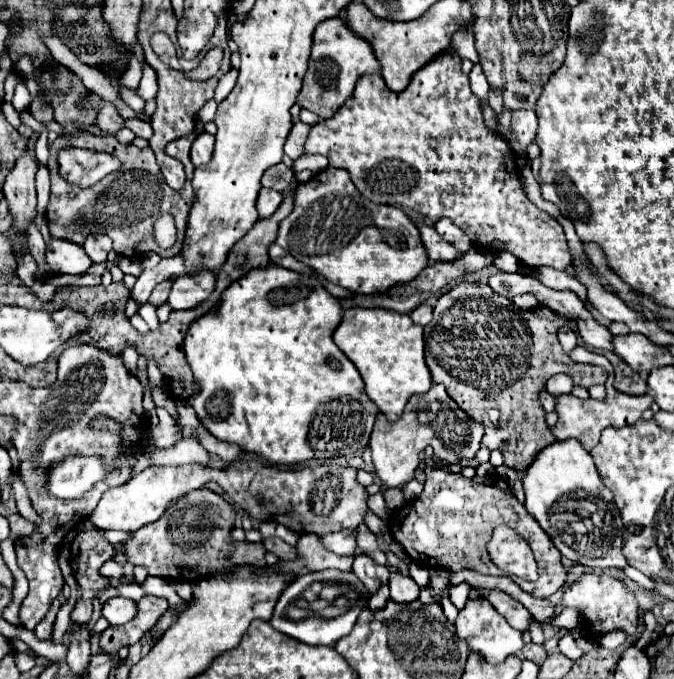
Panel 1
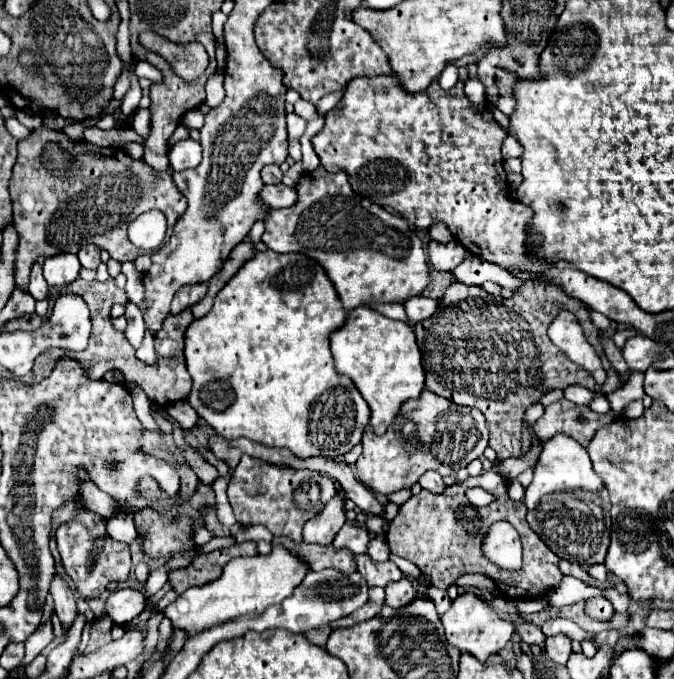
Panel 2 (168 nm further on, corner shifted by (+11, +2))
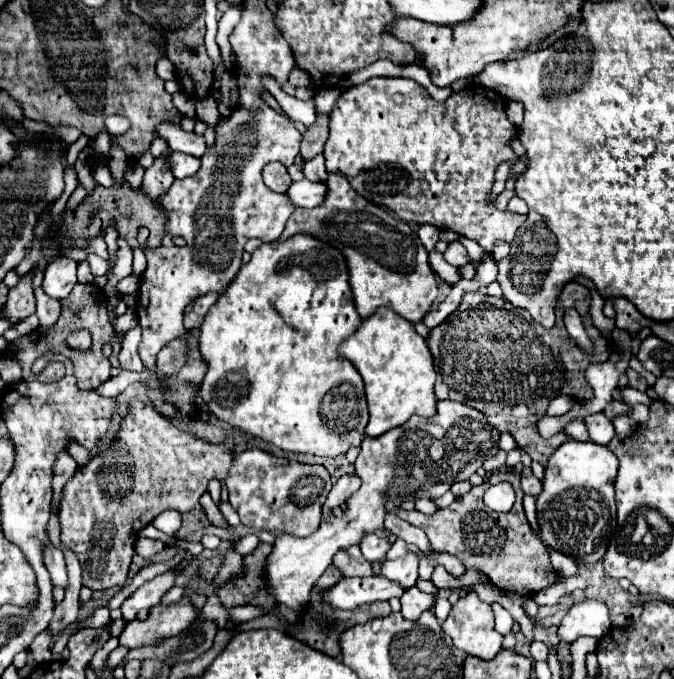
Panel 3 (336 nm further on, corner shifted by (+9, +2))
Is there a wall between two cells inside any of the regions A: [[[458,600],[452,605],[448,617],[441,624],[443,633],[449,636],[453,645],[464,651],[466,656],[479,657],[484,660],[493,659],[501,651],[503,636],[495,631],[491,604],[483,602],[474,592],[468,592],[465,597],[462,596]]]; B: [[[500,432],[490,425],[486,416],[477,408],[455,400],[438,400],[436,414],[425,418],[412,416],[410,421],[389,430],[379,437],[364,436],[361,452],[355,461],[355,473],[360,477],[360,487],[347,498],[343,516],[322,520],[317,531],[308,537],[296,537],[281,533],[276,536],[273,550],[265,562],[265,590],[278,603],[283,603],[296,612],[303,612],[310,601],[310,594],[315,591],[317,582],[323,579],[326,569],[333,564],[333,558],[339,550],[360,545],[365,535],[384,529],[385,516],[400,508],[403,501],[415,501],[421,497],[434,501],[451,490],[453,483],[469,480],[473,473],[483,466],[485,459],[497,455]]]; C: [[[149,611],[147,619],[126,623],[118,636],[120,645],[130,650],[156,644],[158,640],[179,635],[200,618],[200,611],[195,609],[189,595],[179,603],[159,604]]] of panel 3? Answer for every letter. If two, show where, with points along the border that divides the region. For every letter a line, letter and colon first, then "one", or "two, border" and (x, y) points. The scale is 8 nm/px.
A: one
B: one
C: one

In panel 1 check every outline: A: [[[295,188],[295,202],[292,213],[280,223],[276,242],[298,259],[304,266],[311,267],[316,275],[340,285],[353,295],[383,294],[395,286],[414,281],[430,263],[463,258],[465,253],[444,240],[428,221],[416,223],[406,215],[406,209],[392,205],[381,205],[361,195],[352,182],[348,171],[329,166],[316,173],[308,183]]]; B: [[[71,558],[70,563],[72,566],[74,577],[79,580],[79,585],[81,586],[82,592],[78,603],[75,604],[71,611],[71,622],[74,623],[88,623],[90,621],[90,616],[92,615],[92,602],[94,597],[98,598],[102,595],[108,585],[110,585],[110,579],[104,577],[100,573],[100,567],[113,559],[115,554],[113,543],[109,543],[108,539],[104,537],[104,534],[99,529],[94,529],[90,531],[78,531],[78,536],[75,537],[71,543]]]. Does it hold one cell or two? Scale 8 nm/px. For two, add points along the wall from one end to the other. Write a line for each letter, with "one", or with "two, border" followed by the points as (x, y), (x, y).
A: two, border (417, 223), (416, 226), (430, 262)
B: one

